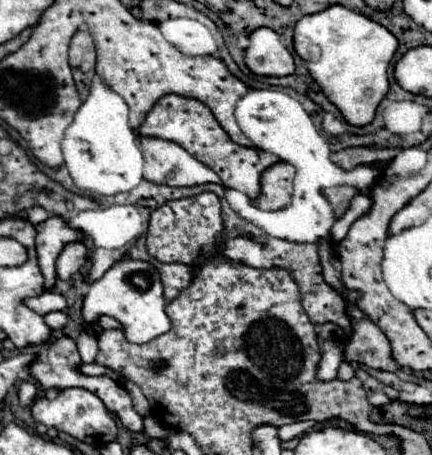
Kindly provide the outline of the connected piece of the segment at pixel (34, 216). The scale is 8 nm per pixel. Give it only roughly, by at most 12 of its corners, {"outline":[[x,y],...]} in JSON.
{"outline":[[41,206],[27,210],[31,224],[49,218],[49,212]]}

